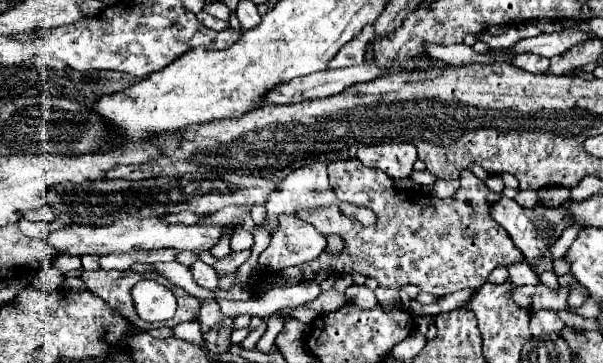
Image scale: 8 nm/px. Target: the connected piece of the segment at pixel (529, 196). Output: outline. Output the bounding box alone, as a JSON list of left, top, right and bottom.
[514,190,538,206]

